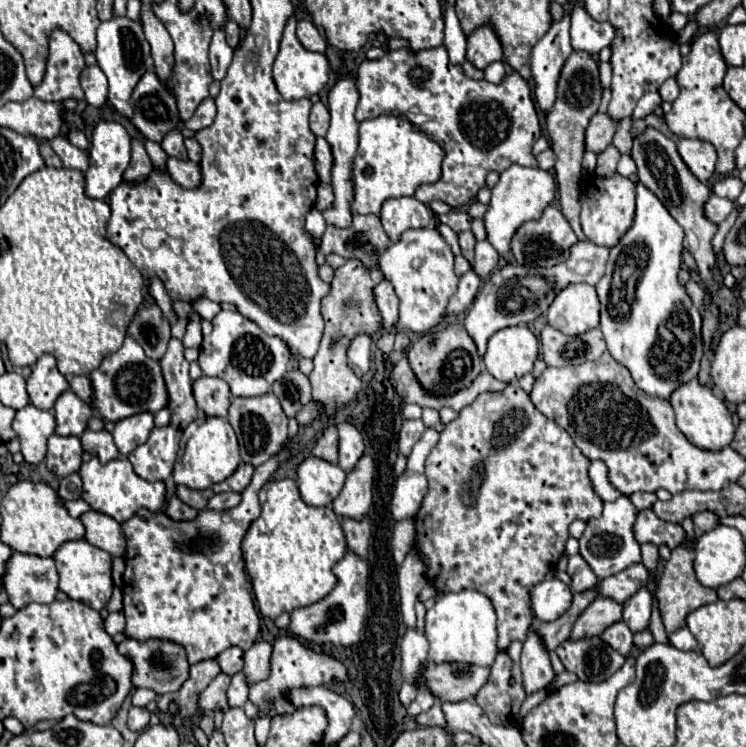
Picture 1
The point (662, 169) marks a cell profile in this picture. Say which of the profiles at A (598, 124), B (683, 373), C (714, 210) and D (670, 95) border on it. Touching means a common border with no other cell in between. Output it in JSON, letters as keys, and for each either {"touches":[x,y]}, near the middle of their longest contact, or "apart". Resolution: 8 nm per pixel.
{"A":"apart","B":{"touches":[667,210]},"C":{"touches":[703,211]},"D":"apart"}

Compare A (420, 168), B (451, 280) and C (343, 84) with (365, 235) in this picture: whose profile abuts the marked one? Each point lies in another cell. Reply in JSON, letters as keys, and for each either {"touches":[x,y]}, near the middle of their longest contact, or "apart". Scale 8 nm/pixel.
{"A":{"touches":[366,214]},"B":{"touches":[381,255]},"C":{"touches":[341,227]}}

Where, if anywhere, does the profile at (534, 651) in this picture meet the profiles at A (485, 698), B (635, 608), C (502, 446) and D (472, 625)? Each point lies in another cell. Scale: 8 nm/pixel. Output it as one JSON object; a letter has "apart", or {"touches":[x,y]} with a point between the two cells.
{"A":{"touches":[522,678]},"B":"apart","C":{"touches":[527,635]},"D":"apart"}

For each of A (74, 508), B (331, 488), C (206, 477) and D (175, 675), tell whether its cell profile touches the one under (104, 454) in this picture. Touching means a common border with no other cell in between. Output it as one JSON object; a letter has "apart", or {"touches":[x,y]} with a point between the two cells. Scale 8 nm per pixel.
{"A":"apart","B":"apart","C":"apart","D":"apart"}

